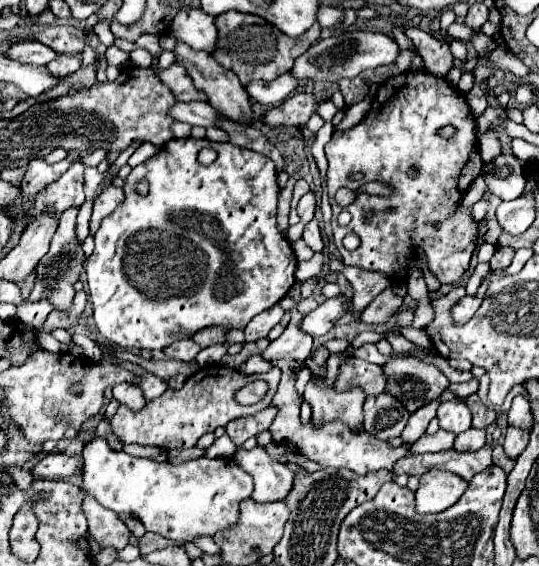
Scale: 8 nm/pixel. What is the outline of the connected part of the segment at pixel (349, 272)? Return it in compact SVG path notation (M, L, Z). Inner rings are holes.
M338 259L331 260L329 267L332 271L337 272L339 269L344 272L352 284L352 298L348 302L348 312L352 314L360 314L368 306L370 298L380 294L390 284L390 280L380 272L364 272L357 267L345 266Z

